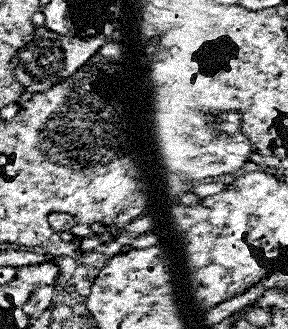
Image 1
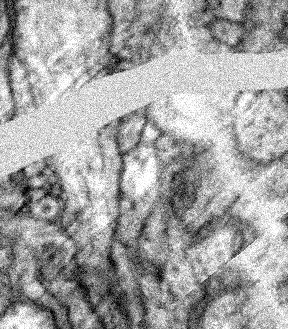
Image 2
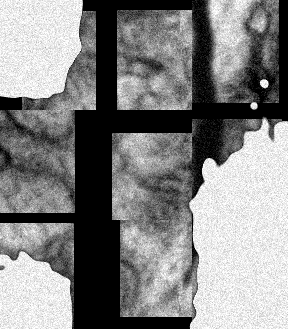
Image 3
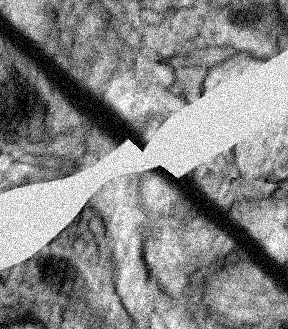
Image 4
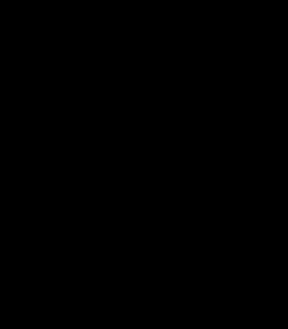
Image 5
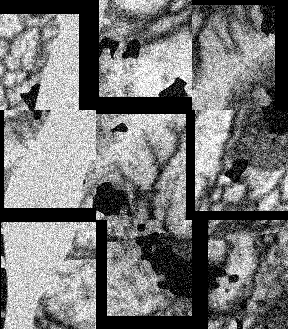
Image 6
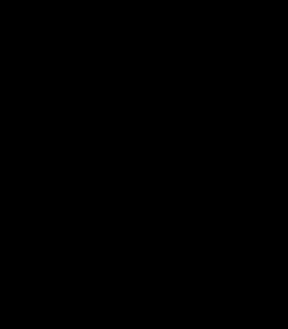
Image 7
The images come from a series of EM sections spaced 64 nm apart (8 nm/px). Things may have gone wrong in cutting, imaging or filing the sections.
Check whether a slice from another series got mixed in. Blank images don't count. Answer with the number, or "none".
1

